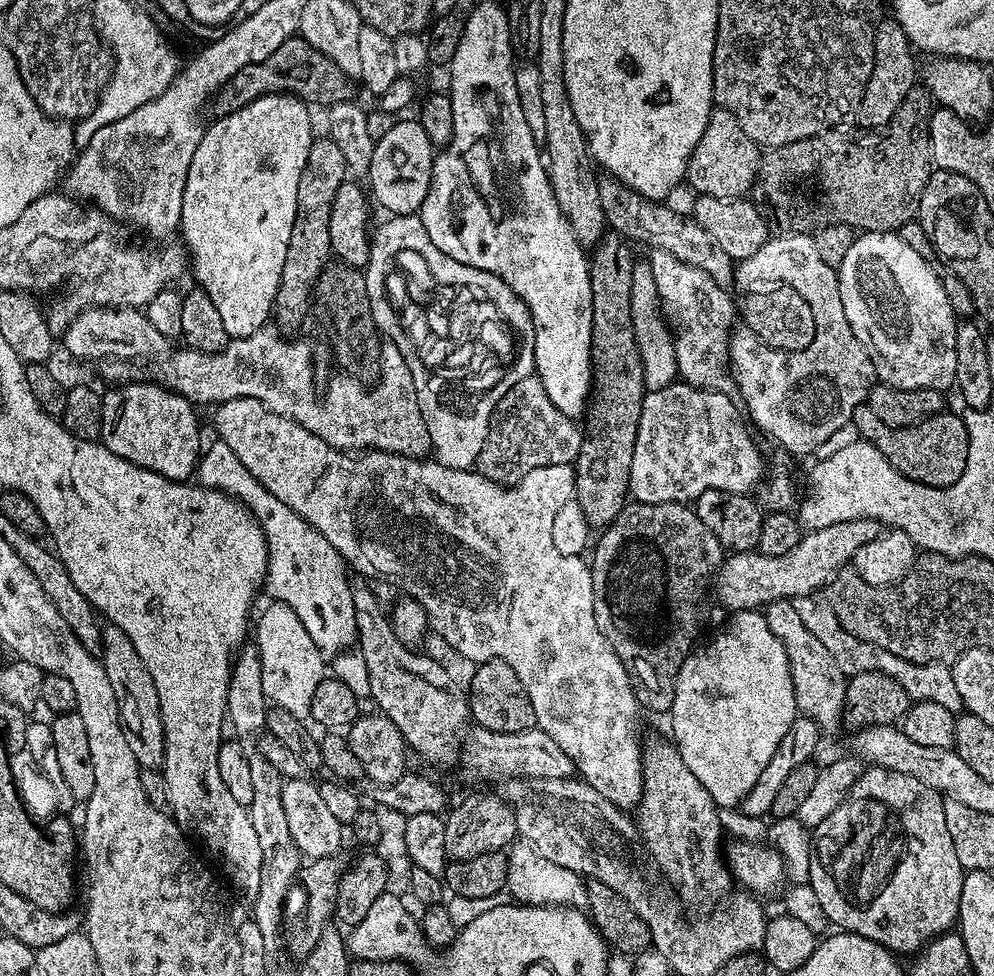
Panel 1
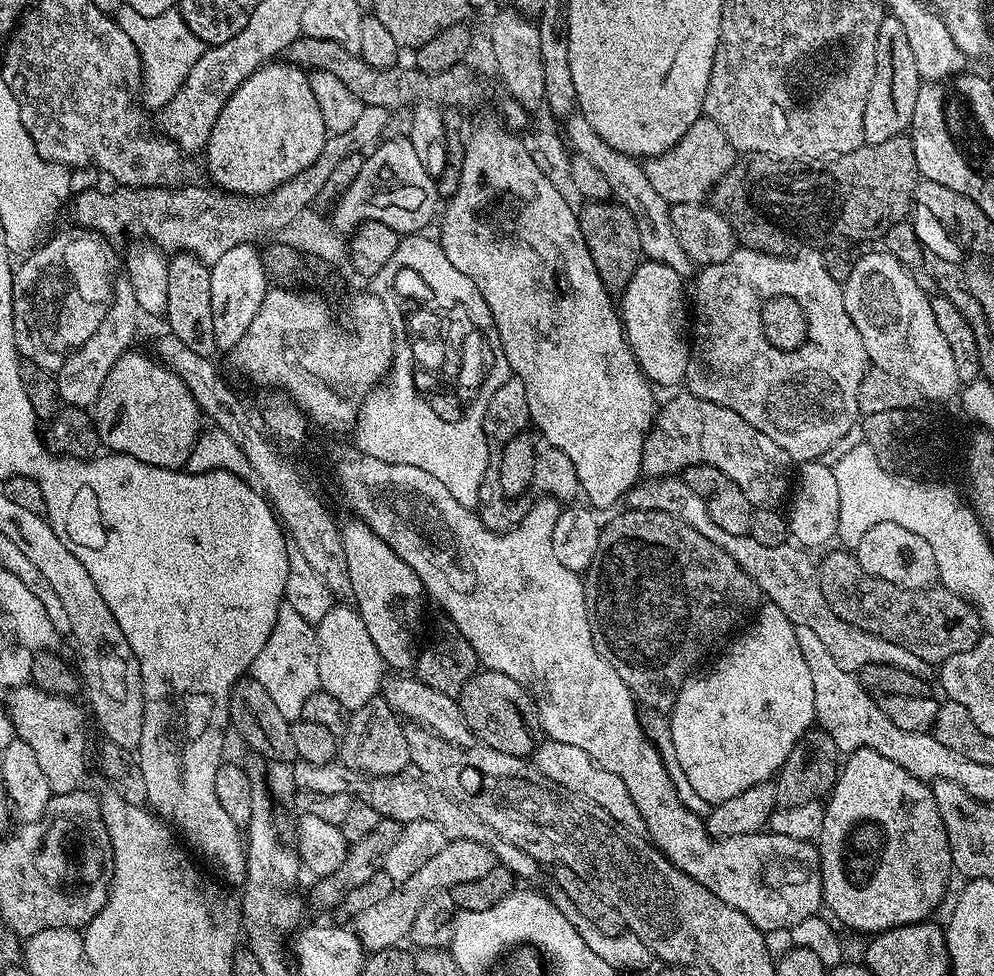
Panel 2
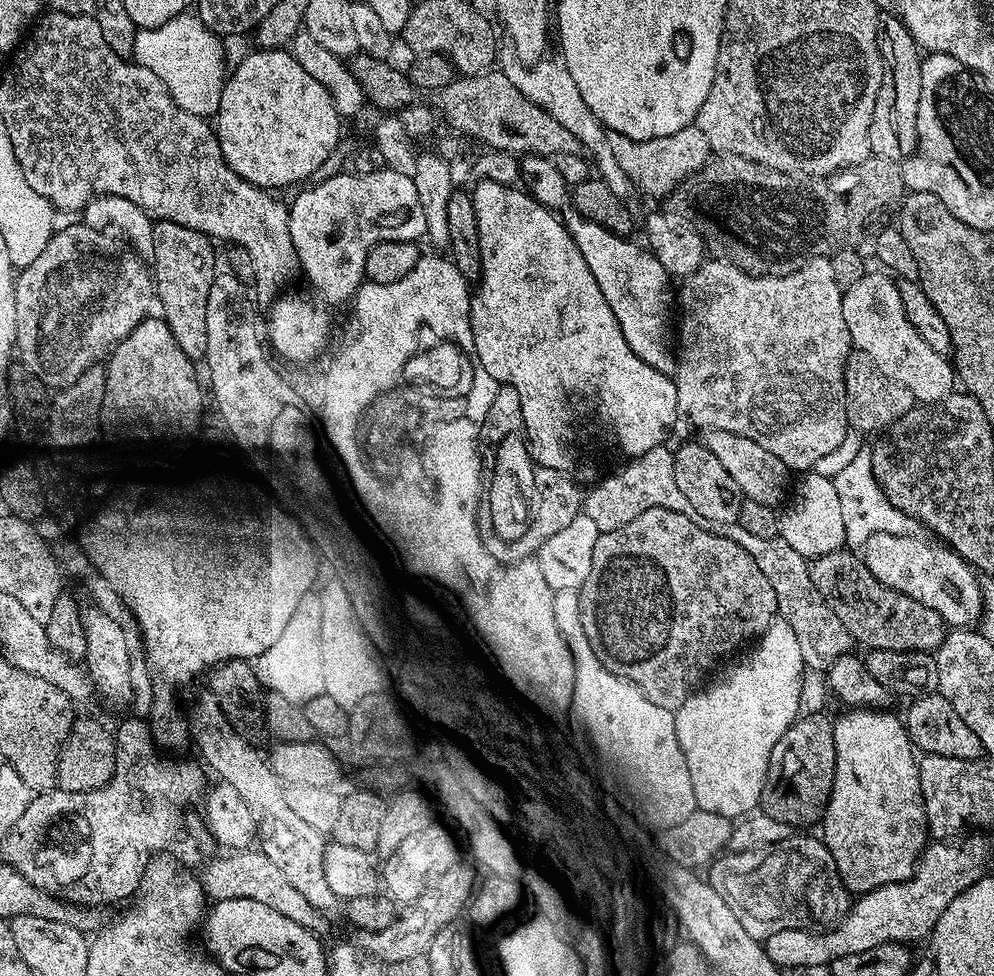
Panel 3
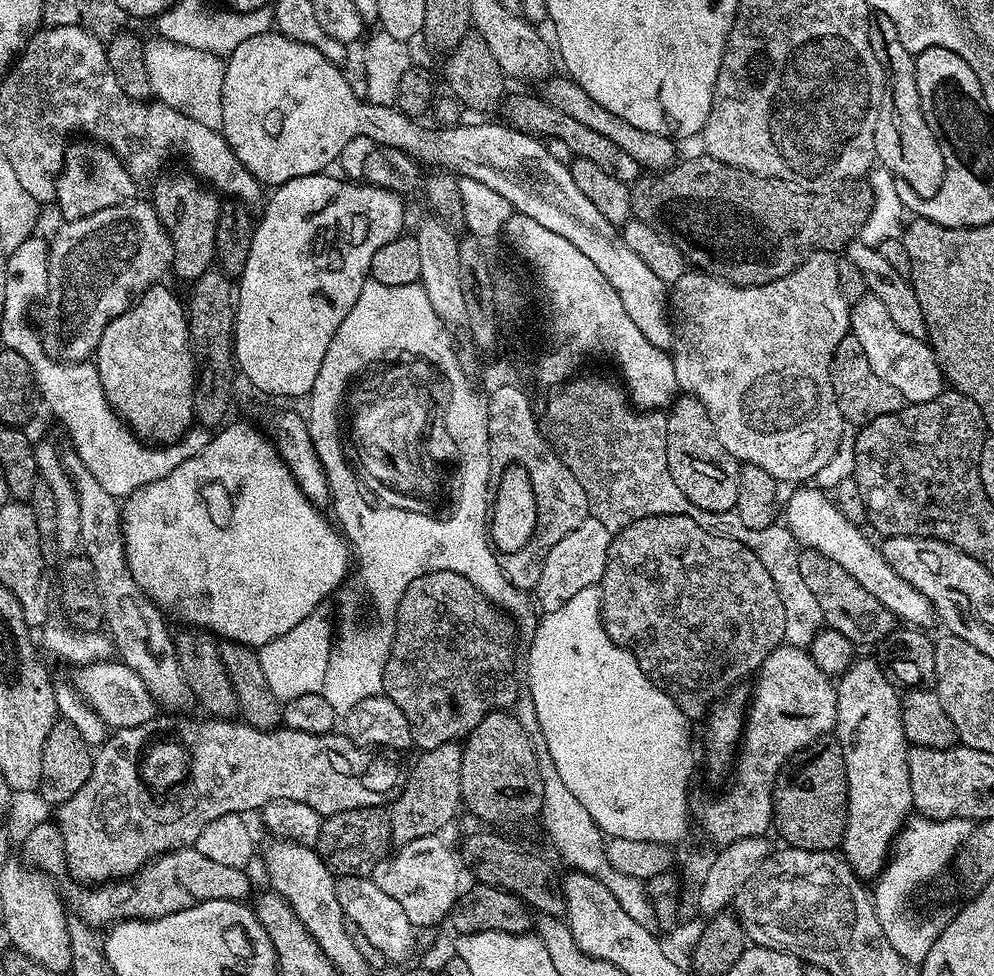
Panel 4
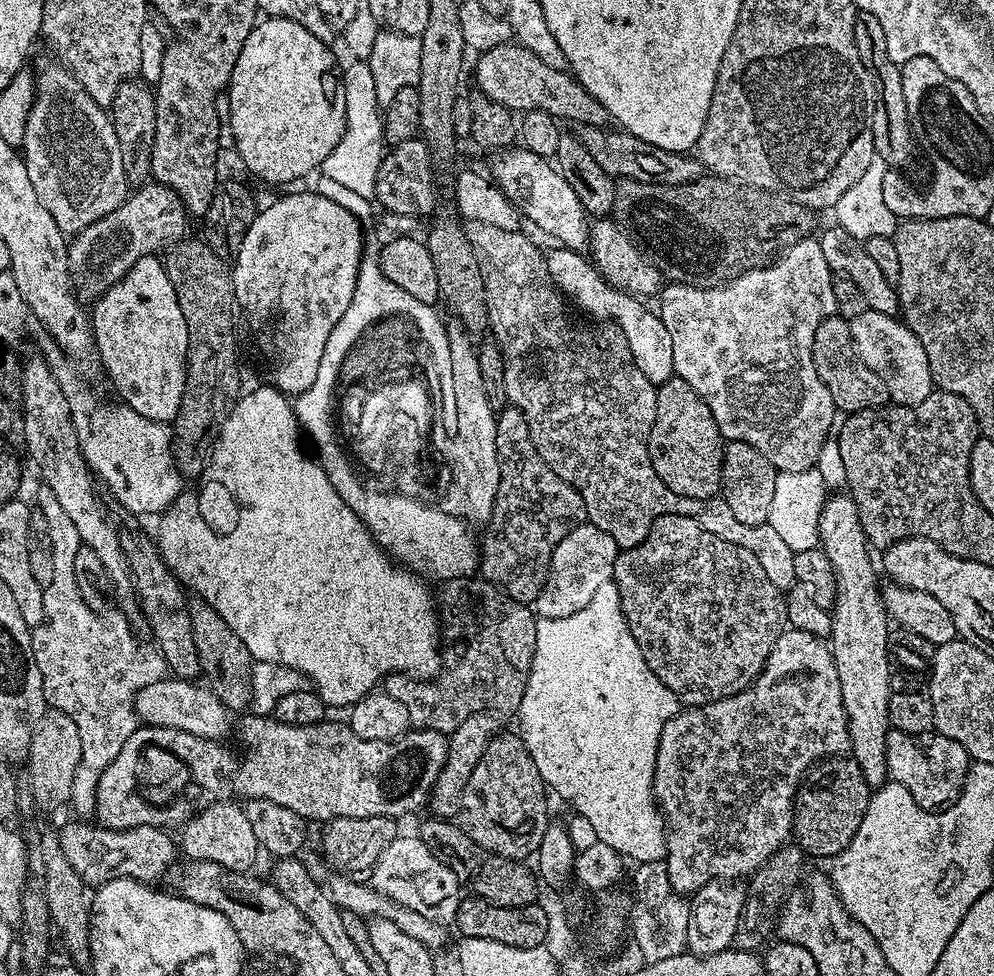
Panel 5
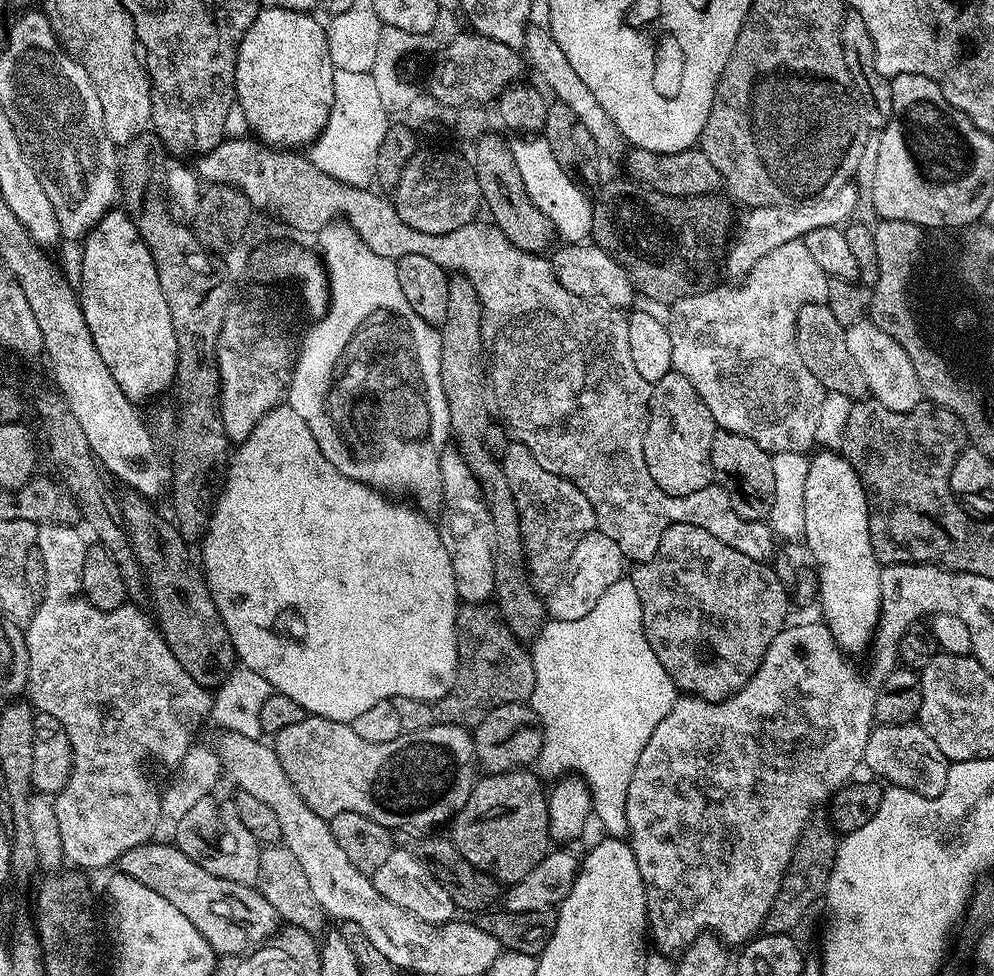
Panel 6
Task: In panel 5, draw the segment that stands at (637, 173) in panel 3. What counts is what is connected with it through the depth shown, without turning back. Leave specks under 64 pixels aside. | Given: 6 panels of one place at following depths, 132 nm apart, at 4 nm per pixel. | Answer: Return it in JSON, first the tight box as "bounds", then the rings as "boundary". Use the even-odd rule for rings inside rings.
{"bounds":[476,42,610,127],"boundary":[[[509,42],[499,44],[490,50],[479,53],[476,59],[476,84],[483,95],[503,108],[511,108],[513,113],[523,114],[532,110],[542,110],[555,116],[557,121],[572,120],[573,125],[589,124],[605,127],[610,117],[606,106],[598,102],[585,90],[575,77],[567,71],[554,70],[554,66],[546,66],[538,54],[530,54],[521,44]]]}

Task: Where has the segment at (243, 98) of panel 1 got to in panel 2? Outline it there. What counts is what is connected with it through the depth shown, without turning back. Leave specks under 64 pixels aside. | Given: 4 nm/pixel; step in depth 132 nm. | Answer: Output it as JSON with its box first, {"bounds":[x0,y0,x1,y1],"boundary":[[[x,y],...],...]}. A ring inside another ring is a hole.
{"bounds":[286,34,480,110],"boundary":[[[303,34],[289,46],[286,60],[298,68],[334,74],[346,82],[346,86],[350,86],[350,91],[366,107],[378,106],[395,110],[400,107],[412,108],[417,102],[427,102],[444,108],[469,110],[480,100],[480,84],[476,81],[475,74],[468,69],[467,63],[454,66],[442,74],[426,74],[415,66],[379,68],[370,66],[357,53],[338,46],[338,42]]]}

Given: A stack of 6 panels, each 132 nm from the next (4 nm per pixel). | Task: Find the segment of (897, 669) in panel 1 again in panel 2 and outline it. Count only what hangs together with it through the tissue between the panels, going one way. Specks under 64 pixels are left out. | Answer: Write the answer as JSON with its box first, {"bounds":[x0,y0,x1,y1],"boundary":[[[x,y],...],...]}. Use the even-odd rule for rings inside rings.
{"bounds":[626,475,930,677],"boundary":[[[679,475],[657,476],[655,478],[644,478],[637,482],[628,492],[626,504],[633,512],[638,510],[654,510],[655,512],[665,512],[676,519],[686,522],[686,526],[694,526],[702,538],[710,538],[714,546],[722,546],[742,570],[755,582],[756,587],[772,603],[790,618],[792,623],[802,626],[810,626],[814,634],[818,634],[822,646],[826,646],[826,651],[834,662],[842,670],[853,674],[859,673],[862,666],[871,664],[889,664],[898,666],[900,670],[910,670],[910,674],[918,674],[927,677],[930,666],[918,654],[910,654],[902,646],[894,642],[886,642],[886,638],[878,638],[878,634],[870,634],[866,630],[858,630],[858,626],[850,626],[834,610],[830,610],[830,602],[822,598],[822,586],[820,585],[820,574],[817,561],[811,560],[809,553],[795,543],[779,544],[778,546],[762,546],[758,538],[753,536],[735,536],[722,526],[714,523],[714,518],[710,518],[710,510],[706,510],[706,502],[686,486],[686,482]]]}

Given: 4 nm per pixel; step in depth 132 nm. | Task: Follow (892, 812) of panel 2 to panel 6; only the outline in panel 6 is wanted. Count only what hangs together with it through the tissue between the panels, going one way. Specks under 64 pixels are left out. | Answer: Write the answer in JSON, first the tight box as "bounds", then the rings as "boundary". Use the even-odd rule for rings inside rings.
{"bounds":[804,450,880,658],"boundary":[[[820,450],[810,459],[810,474],[806,474],[804,491],[804,539],[810,553],[811,563],[820,580],[818,608],[824,611],[823,623],[828,625],[834,642],[849,657],[856,658],[859,652],[867,653],[876,635],[880,621],[880,570],[874,546],[870,546],[870,522],[868,521],[868,499],[858,474],[850,462],[839,451]]]}

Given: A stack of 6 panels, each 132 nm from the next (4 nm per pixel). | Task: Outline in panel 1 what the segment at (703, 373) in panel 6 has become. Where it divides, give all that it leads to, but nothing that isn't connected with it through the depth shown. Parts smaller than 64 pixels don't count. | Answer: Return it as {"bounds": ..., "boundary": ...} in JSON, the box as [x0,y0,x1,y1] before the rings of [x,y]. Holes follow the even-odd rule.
{"bounds":[728,232,876,456],"boundary":[[[790,232],[787,234],[773,235],[758,250],[754,250],[754,254],[750,258],[739,261],[734,268],[734,284],[735,287],[741,288],[741,293],[748,294],[757,286],[787,286],[792,288],[798,294],[802,294],[802,298],[806,298],[806,306],[810,306],[810,310],[814,314],[814,342],[810,342],[810,346],[806,346],[806,350],[798,350],[797,352],[779,352],[777,348],[769,348],[768,345],[762,344],[760,339],[754,334],[754,330],[750,330],[747,326],[733,327],[731,337],[728,341],[728,359],[730,361],[731,371],[734,373],[734,384],[738,389],[740,387],[739,399],[744,399],[743,407],[748,407],[747,415],[756,422],[757,426],[768,435],[773,436],[782,447],[788,452],[793,452],[796,456],[804,456],[815,453],[818,446],[822,446],[822,442],[826,442],[826,438],[830,438],[830,434],[834,434],[834,430],[852,423],[852,415],[854,410],[861,407],[868,399],[868,391],[872,389],[872,385],[876,380],[876,371],[872,365],[872,359],[868,357],[868,352],[862,346],[862,342],[858,342],[858,338],[854,338],[854,330],[850,330],[850,322],[846,322],[846,310],[842,310],[842,294],[840,293],[840,278],[837,269],[826,266],[826,262],[822,262],[822,258],[818,255],[818,246],[815,239],[808,232]]]}

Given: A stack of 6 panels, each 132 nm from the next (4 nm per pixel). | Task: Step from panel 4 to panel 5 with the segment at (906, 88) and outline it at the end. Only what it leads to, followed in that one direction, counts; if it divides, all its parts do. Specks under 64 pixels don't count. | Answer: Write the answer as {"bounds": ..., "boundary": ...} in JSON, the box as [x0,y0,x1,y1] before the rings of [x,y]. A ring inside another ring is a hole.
{"bounds":[854,11,918,166],"boundary":[[[857,11],[854,22],[854,46],[858,46],[858,58],[862,58],[862,66],[870,70],[873,82],[876,83],[876,109],[872,119],[872,133],[876,156],[888,166],[904,166],[912,160],[912,155],[917,155],[918,145],[912,128],[908,124],[908,111],[906,98],[902,95],[902,74],[900,65],[895,64],[886,52],[886,34],[878,18],[869,12]]]}

